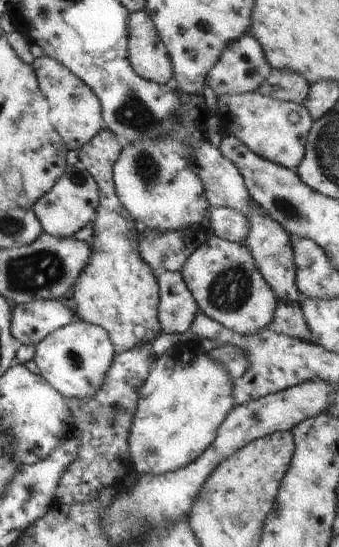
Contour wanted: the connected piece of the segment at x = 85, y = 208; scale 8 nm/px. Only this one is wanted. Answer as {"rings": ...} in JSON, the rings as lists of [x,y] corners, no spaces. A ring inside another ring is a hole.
{"rings":[[[81,165],[66,167],[63,175],[55,185],[42,195],[32,207],[42,230],[59,239],[73,238],[77,231],[81,231],[87,223],[94,221],[99,205],[99,188],[92,175]]]}

